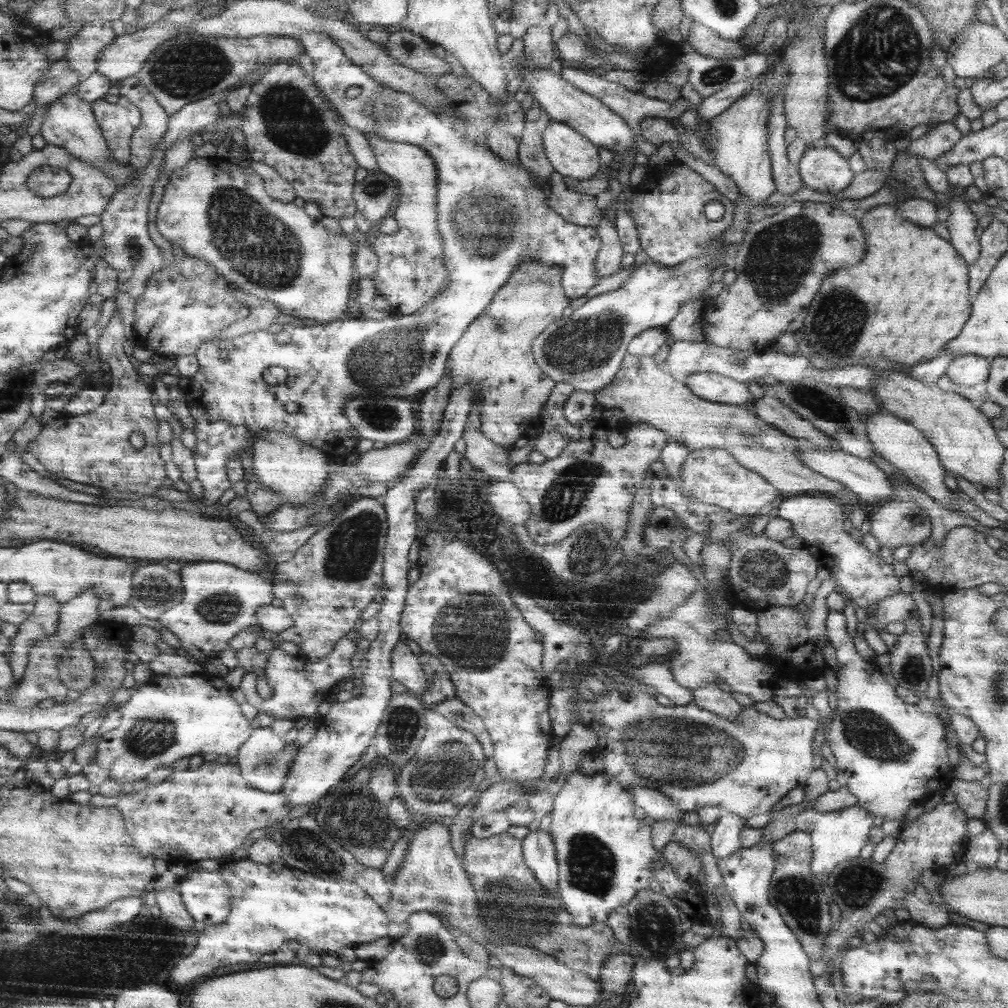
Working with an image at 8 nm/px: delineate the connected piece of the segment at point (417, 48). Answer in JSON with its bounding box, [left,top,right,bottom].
[380,29,452,77]

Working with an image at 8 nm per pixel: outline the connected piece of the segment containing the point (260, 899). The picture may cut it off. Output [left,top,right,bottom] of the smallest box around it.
[172,859,390,984]

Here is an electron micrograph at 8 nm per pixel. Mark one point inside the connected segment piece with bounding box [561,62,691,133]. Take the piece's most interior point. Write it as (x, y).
(630, 106)

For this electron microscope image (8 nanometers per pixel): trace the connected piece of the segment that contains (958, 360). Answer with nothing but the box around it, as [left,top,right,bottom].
[946,354,991,388]

